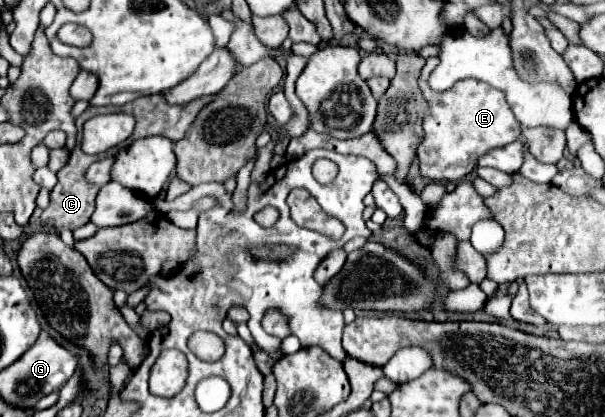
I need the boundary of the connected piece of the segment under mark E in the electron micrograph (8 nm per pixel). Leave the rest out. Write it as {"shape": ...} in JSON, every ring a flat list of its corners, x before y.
{"shape":[[438,56,428,58,419,77,419,89,429,103,429,115,423,119,423,141,417,147,417,157,423,177,445,183,467,177,469,173,473,173,481,155,519,139,521,125,517,123,517,117,513,115,505,93,489,87,489,83,463,79,445,93,433,93,429,89,428,80,439,63]]}

